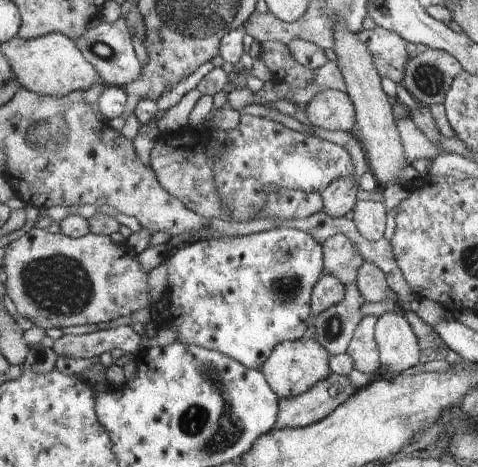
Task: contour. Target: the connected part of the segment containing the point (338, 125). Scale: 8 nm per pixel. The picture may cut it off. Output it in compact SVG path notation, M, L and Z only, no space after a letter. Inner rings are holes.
M326 89L306 105L306 116L312 126L324 130L352 130L357 124L357 112L351 96L342 90Z

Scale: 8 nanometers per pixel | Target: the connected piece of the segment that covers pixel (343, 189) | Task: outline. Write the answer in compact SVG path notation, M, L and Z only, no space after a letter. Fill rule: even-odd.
M354 175L332 181L321 192L323 211L332 218L346 216L354 208L354 184L356 184Z

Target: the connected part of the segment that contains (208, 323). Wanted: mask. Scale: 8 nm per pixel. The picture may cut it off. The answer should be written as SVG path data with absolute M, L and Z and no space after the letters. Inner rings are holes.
M276 227L245 236L199 240L166 258L170 308L166 324L178 330L178 341L214 350L260 369L278 344L300 340L310 324L310 292L322 274L321 243L298 228Z

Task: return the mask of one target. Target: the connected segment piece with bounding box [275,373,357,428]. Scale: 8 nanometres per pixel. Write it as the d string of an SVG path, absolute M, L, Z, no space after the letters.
M331 373L330 377L316 382L316 385L306 390L304 394L280 399L279 420L275 428L304 428L304 426L315 424L343 405L356 391L357 388L351 385L350 374L342 376Z

